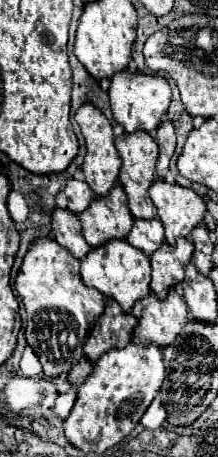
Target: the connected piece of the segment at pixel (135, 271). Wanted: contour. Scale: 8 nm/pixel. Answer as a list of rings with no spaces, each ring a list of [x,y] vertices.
[[[114,238],[112,242],[92,248],[80,260],[80,276],[86,286],[112,296],[122,306],[122,310],[130,310],[136,300],[144,298],[150,292],[150,260],[142,250],[134,248],[124,238]]]

